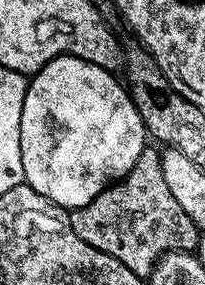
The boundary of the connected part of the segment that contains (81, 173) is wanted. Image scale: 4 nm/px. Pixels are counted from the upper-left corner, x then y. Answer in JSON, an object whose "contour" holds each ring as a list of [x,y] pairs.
{"contour":[[[64,55],[55,57],[49,63],[45,63],[45,67],[41,67],[27,82],[25,107],[21,107],[21,167],[23,168],[23,180],[29,187],[33,187],[33,191],[37,191],[39,196],[44,197],[48,203],[59,206],[60,210],[70,211],[77,207],[85,207],[85,203],[89,203],[97,195],[101,195],[101,191],[106,189],[108,185],[121,180],[133,167],[133,163],[137,163],[137,155],[141,155],[141,151],[148,148],[149,134],[146,127],[143,126],[141,115],[133,103],[126,84],[120,78],[118,81],[115,76],[116,74],[112,70],[102,69],[97,63],[86,61],[80,57]]]}

